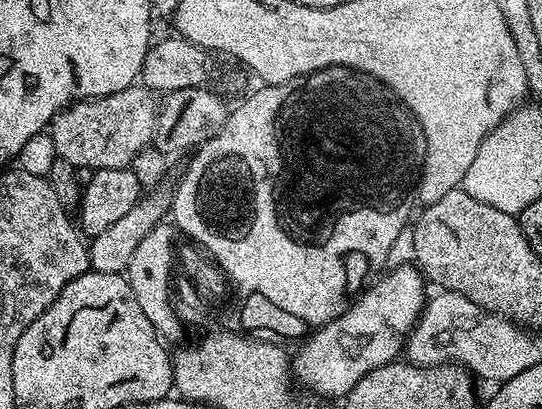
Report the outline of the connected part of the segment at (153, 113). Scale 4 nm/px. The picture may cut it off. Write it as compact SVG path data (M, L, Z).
M136 83L113 95L94 97L68 105L51 120L49 132L57 156L73 163L76 169L125 169L141 150L154 142L158 115L156 94L146 86Z

